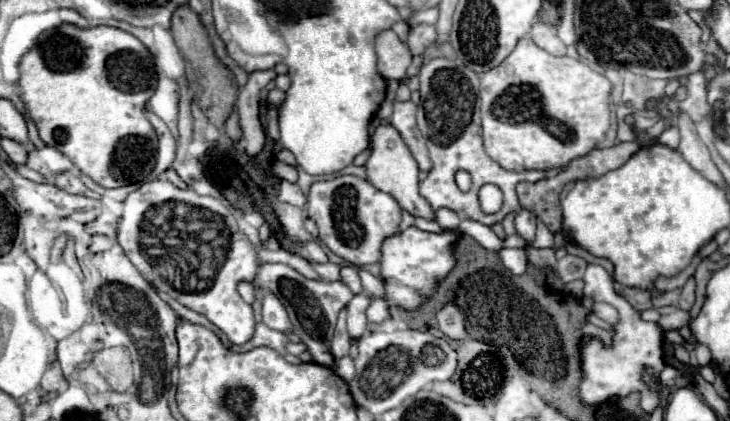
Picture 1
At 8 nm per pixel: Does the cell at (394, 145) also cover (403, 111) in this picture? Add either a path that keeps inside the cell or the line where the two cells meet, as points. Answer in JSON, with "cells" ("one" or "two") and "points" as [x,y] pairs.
{"cells":"two","points":[[389,121],[400,132],[402,140],[404,140],[414,160],[418,163],[420,172]]}

